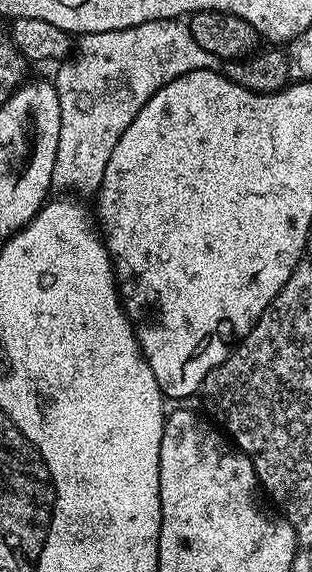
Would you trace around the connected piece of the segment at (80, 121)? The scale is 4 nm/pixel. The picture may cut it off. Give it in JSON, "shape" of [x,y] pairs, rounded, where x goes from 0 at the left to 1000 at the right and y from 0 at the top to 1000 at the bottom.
{"shape":[[[500,35],[407,52],[285,56],[250,70],[240,89],[186,117],[199,119],[176,138],[196,205],[170,329],[276,346],[321,332],[369,248],[433,213],[433,199],[471,185],[481,171],[535,143],[561,143],[603,126],[708,126],[715,107],[689,94],[663,94],[580,35]]]}

